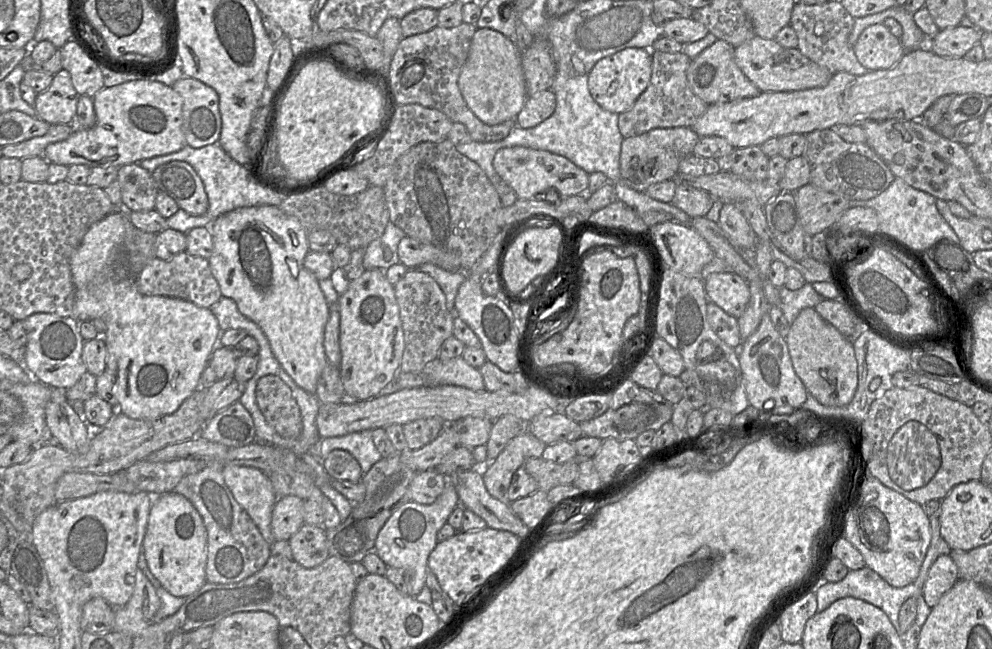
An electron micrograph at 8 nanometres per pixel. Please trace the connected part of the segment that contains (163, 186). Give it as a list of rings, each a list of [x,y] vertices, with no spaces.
[[[184,161],[158,166],[151,176],[159,191],[165,192],[185,212],[200,216],[209,208],[204,184],[195,170]]]

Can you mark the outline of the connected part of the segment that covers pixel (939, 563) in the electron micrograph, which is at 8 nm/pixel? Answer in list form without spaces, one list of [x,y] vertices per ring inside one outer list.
[[[940,555],[930,567],[922,588],[926,604],[932,608],[941,596],[959,580],[959,572],[950,555]]]

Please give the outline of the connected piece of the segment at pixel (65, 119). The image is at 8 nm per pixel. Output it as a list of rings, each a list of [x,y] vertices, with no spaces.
[[[62,69],[53,76],[51,85],[37,94],[33,106],[36,117],[50,125],[70,125],[75,119],[78,98],[70,74]]]

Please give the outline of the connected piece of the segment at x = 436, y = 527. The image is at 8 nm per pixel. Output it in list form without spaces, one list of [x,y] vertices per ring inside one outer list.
[[[446,477],[446,484],[442,493],[432,504],[423,505],[409,501],[393,512],[379,531],[374,551],[387,567],[408,573],[409,596],[417,596],[424,587],[428,570],[428,557],[437,544],[437,533],[447,522],[448,517],[457,505],[459,505],[457,492],[451,481]]]

